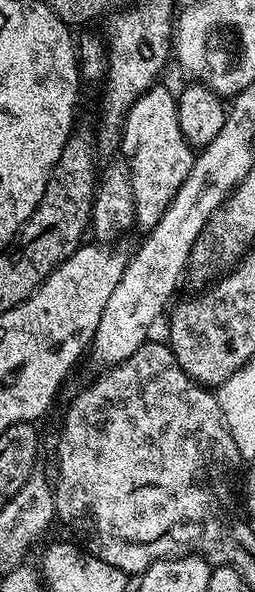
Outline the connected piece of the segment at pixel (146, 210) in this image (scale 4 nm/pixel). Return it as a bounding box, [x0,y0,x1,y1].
[119,87,194,230]

